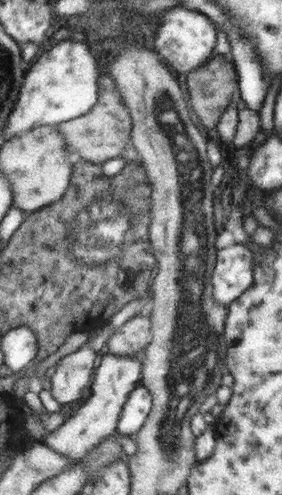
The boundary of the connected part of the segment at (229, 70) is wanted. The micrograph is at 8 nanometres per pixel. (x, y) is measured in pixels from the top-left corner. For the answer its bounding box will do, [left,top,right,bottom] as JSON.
[187,55,238,135]

